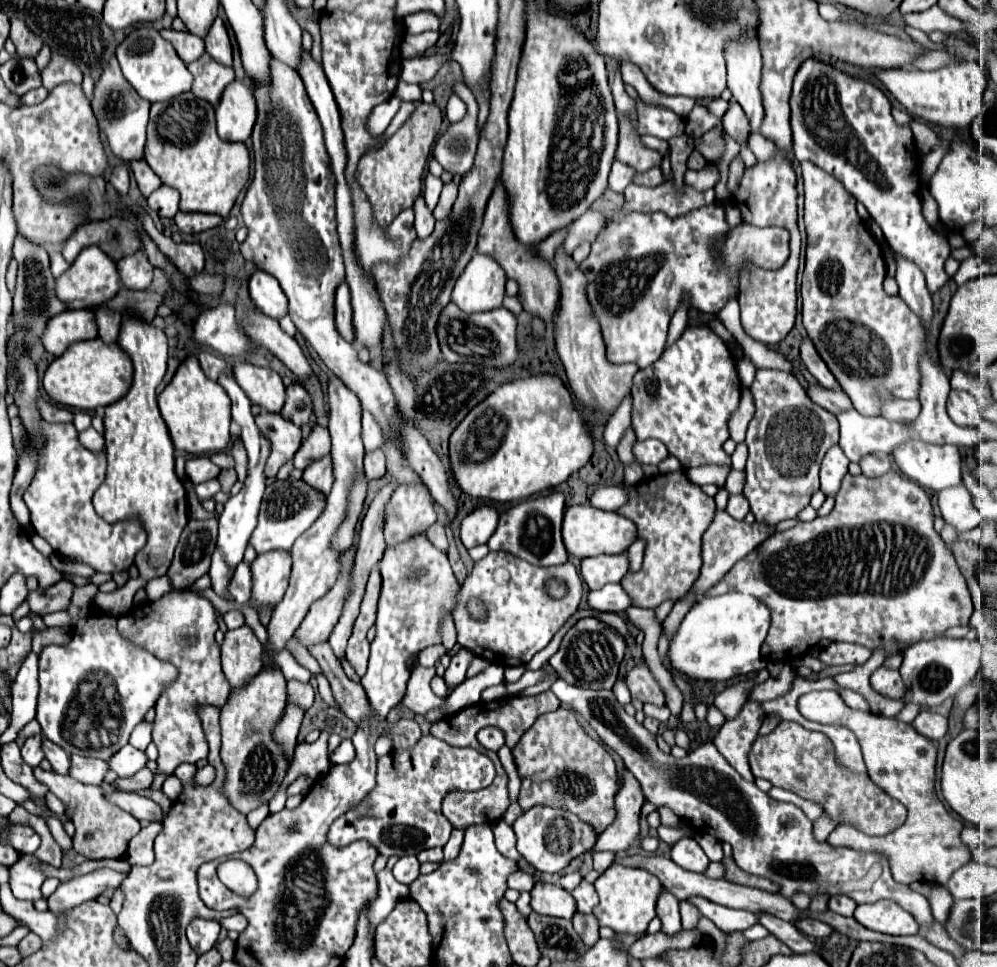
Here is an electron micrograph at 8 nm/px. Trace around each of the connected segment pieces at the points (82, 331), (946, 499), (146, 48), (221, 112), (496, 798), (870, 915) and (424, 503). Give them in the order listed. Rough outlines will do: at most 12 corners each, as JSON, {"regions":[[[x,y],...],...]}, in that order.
{"regions":[[[65,310],[47,322],[45,352],[97,338],[93,310]],[[965,484],[939,492],[943,520],[957,532],[981,524]],[[135,28],[115,54],[149,102],[191,90],[191,72],[155,28]],[[231,82],[215,108],[217,132],[245,142],[257,118],[245,82]],[[507,774],[477,792],[449,792],[441,810],[455,828],[495,824],[509,806]],[[893,900],[859,904],[855,920],[891,936],[919,932]],[[399,484],[387,504],[385,542],[403,542],[435,520],[427,486]]]}

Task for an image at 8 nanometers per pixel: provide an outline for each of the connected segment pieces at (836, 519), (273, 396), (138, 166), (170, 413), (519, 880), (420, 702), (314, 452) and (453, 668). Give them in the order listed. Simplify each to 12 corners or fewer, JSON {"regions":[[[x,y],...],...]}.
{"regions":[[[847,474],[707,596],[769,608],[761,656],[885,656],[969,624],[929,496]],[[239,362],[233,378],[253,404],[281,412],[285,386],[271,368]],[[145,160],[129,162],[137,186],[149,196],[161,186]],[[195,356],[159,394],[171,442],[187,454],[229,444],[231,400]],[[517,870],[509,876],[509,888],[531,890],[533,874]],[[415,666],[401,704],[415,714],[445,700],[429,686],[435,666]],[[315,422],[293,458],[305,470],[331,452],[329,430]],[[459,650],[443,676],[447,694],[465,680],[471,652]]]}

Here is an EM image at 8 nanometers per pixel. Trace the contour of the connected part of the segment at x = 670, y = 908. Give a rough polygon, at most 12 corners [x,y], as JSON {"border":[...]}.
{"border":[[663,888],[657,898],[657,916],[663,932],[681,930],[679,900]]}

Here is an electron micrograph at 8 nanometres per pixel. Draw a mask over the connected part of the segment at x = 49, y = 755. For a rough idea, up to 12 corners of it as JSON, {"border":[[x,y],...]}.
{"border":[[43,740],[45,758],[57,774],[69,774],[71,758],[63,748]]}

